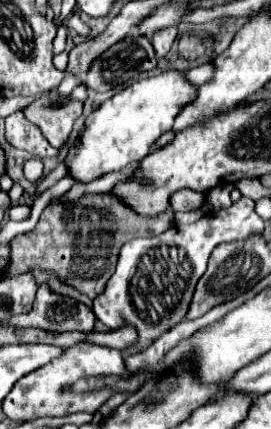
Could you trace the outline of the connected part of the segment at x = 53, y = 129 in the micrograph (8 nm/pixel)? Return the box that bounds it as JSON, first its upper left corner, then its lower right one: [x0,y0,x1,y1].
[24,97,82,149]

